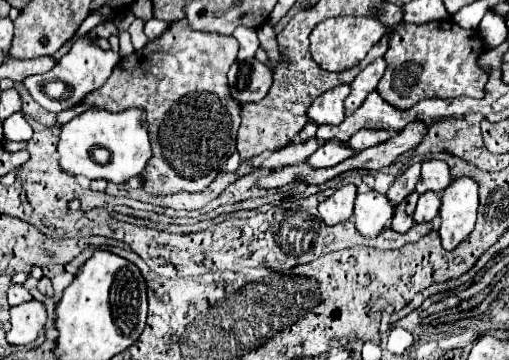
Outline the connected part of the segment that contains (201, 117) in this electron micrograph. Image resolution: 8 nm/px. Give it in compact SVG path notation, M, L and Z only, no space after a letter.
M187 20L173 22L157 40L149 42L143 50L133 52L129 58L121 60L109 80L85 96L83 102L109 112L123 112L125 108L141 108L145 112L143 120L149 130L149 140L153 156L141 172L141 190L153 196L167 196L177 192L201 192L205 190L225 160L235 152L235 136L239 128L239 104L229 96L227 72L237 58L239 44L233 36L217 36L215 32L197 32L189 28Z

